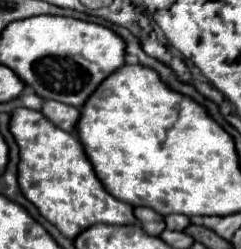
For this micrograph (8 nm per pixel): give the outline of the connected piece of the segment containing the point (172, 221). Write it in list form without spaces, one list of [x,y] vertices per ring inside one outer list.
[[[166,215],[164,221],[166,221],[166,229],[172,229],[172,231],[184,231],[190,225],[186,215]]]

